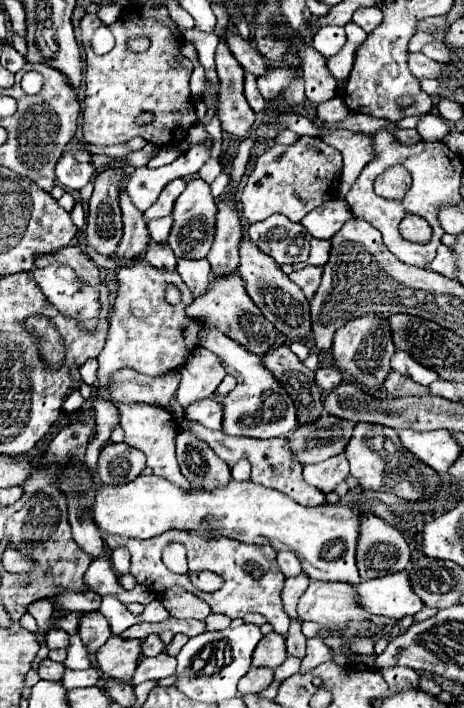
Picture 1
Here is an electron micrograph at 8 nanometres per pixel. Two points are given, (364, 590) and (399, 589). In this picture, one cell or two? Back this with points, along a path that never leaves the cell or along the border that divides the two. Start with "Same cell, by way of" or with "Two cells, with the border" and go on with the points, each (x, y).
Same cell, by way of (382, 596)

